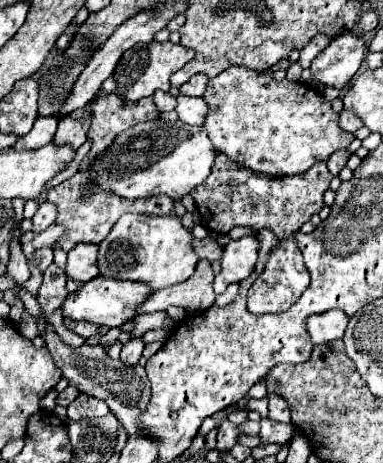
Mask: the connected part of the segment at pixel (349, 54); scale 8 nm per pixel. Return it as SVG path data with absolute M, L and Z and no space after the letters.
M343 32L331 40L325 52L315 56L311 62L311 74L319 84L343 90L359 70L365 54L367 46L363 38L355 32Z

